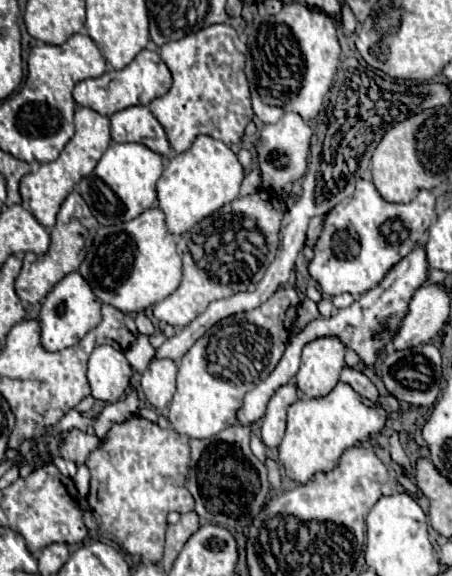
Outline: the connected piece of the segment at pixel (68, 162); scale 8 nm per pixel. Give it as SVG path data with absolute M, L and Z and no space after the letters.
M79 106L75 110L75 136L67 142L67 146L63 148L59 158L53 160L53 162L41 164L41 168L37 172L29 172L29 174L25 174L25 178L21 178L19 192L21 192L23 204L31 210L31 214L45 228L51 230L55 226L55 216L57 216L57 210L59 210L61 202L67 198L67 194L75 188L75 184L81 178L85 178L87 174L93 172L95 164L99 162L99 158L103 156L103 152L107 150L109 144L111 144L109 118L97 114L91 108Z

